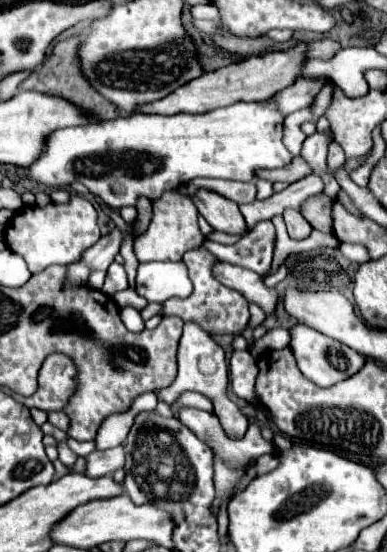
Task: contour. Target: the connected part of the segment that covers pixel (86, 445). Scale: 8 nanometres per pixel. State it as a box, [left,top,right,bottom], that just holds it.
[67,438,95,456]

